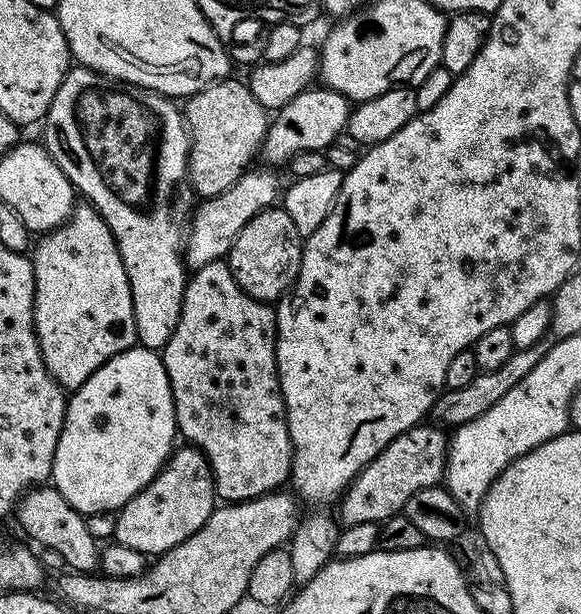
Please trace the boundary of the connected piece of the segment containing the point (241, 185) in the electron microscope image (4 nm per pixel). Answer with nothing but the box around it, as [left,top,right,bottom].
[184,167,280,270]

